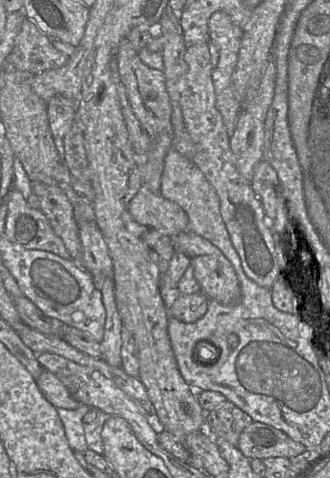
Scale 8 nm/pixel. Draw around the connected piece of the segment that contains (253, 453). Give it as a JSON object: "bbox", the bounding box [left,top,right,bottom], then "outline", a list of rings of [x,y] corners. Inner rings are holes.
{"bbox":[237,421,307,460],"outline":[[[253,421],[242,431],[237,447],[250,460],[271,457],[291,459],[307,450],[303,444],[283,431],[257,421]]]}

